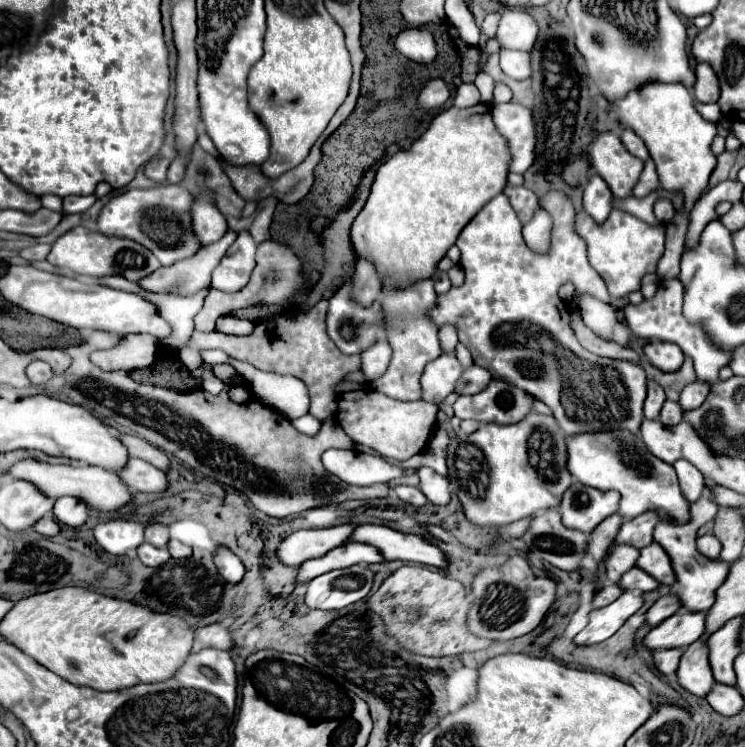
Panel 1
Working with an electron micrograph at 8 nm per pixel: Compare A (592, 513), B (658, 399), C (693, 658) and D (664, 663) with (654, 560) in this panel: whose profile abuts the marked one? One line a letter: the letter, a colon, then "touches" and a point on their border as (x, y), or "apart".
A: apart
B: apart
C: apart
D: apart

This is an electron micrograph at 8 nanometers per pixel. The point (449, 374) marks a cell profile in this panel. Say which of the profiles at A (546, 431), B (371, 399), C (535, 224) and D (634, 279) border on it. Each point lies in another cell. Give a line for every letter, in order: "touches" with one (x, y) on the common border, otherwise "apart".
A: apart
B: touches (429, 402)
C: apart
D: apart

